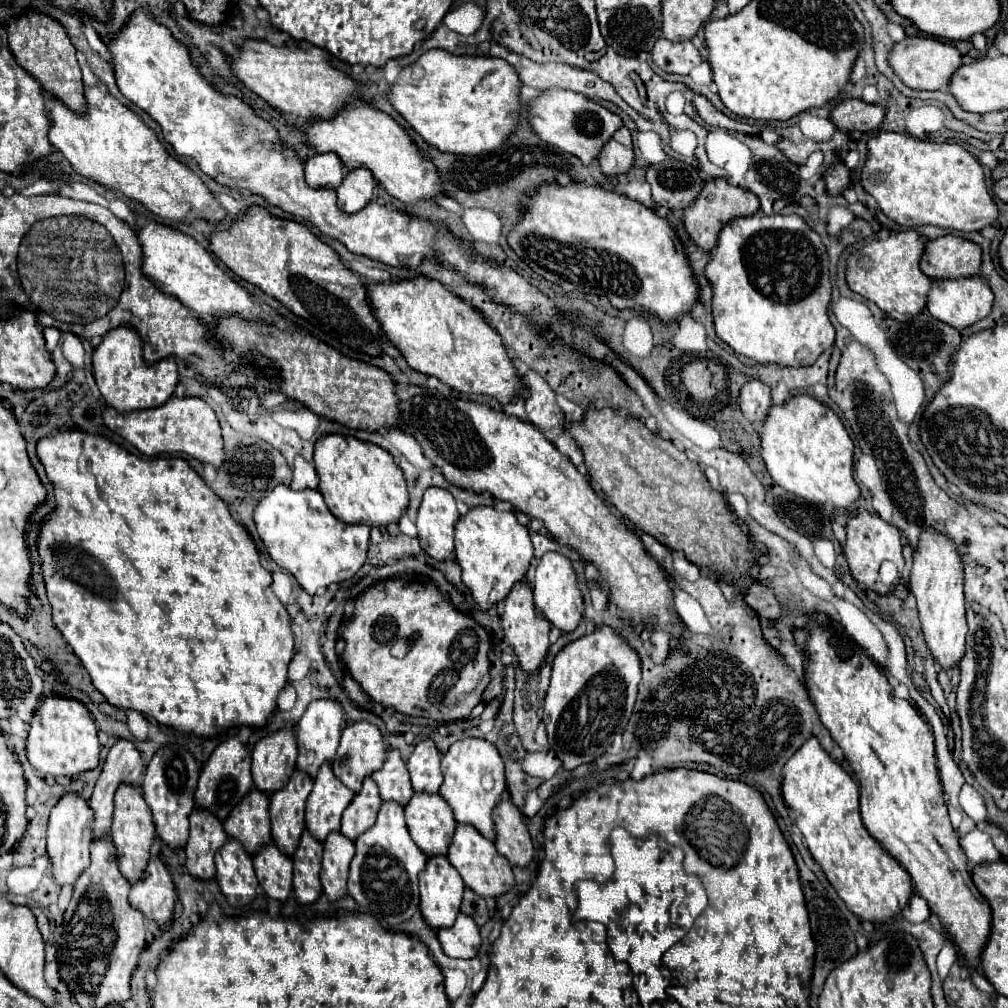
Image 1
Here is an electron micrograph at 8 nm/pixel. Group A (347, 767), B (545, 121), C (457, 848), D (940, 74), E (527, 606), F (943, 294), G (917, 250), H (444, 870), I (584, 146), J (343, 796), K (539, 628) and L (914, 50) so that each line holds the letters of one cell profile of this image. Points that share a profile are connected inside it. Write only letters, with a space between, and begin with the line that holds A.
A
B I
C
D L
E K
F
G
H
J

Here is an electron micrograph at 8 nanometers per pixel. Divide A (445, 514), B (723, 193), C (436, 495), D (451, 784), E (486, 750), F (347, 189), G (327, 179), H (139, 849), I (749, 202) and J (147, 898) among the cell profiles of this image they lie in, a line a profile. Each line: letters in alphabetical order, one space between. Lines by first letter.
A C
B I
D E
F
G
H
J

